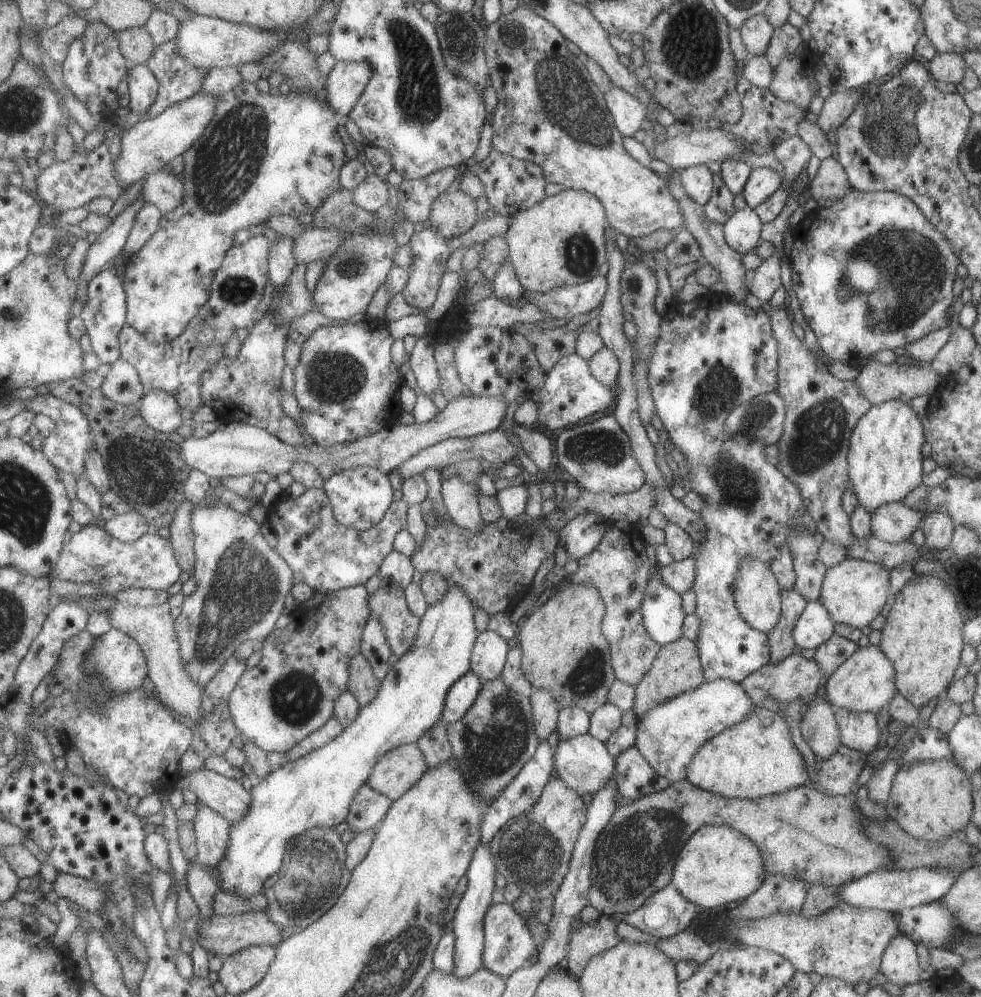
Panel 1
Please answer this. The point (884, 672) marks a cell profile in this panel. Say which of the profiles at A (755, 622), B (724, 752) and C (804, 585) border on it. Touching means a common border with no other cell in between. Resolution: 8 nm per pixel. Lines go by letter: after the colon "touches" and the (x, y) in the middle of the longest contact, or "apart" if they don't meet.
A: apart
B: apart
C: apart

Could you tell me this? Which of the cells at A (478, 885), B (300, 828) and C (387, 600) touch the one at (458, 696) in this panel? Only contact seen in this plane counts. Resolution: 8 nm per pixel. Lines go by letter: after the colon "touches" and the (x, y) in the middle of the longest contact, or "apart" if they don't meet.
A: apart
B: touches (446, 695)
C: apart

